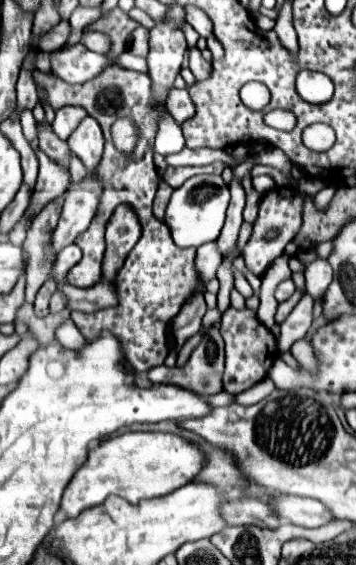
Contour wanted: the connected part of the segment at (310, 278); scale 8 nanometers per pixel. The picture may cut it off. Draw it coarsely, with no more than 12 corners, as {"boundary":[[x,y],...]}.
{"boundary":[[322,260],[306,266],[306,292],[318,300],[332,282]]}

